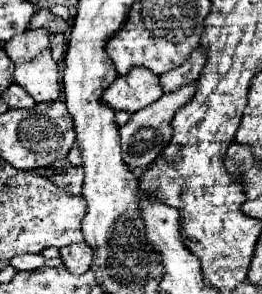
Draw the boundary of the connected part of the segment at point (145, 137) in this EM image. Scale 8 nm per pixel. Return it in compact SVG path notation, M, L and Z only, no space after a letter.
M190 83L174 93L168 93L168 95L162 95L158 101L154 101L152 105L136 111L130 121L126 125L122 125L118 131L120 131L120 145L122 145L122 159L124 163L132 169L132 171L142 171L144 167L148 167L158 155L160 151L164 149L164 145L168 145L170 137L172 137L172 117L176 113L176 109L180 109L180 105L188 103L188 99L192 99L194 95L194 87L196 83Z

